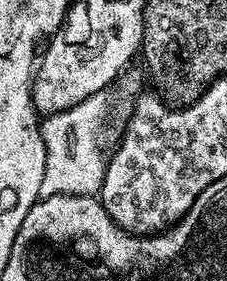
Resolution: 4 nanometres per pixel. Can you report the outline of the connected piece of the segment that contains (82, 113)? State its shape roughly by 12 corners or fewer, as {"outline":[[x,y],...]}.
{"outline":[[105,92],[41,118],[42,197],[101,194]]}

